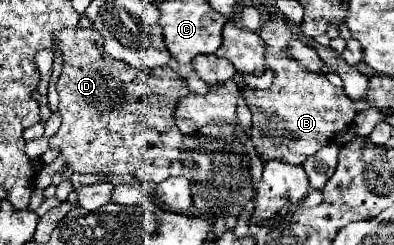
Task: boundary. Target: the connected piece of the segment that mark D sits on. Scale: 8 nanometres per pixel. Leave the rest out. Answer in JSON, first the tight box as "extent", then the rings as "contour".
{"extent":[35,27,190,189],"contour":[[[66,27],[54,33],[54,45],[62,53],[62,73],[58,77],[56,89],[60,97],[60,113],[62,125],[54,137],[50,137],[50,147],[58,149],[59,156],[50,164],[44,164],[35,176],[36,189],[45,189],[52,184],[52,176],[65,169],[72,169],[74,173],[136,173],[140,167],[150,165],[154,159],[164,157],[168,161],[176,161],[180,157],[180,139],[184,135],[178,131],[172,109],[176,107],[178,99],[190,93],[186,81],[172,71],[170,67],[158,69],[136,69],[124,61],[112,59],[104,51],[104,39],[98,35],[96,29],[82,29],[82,27]]]}

